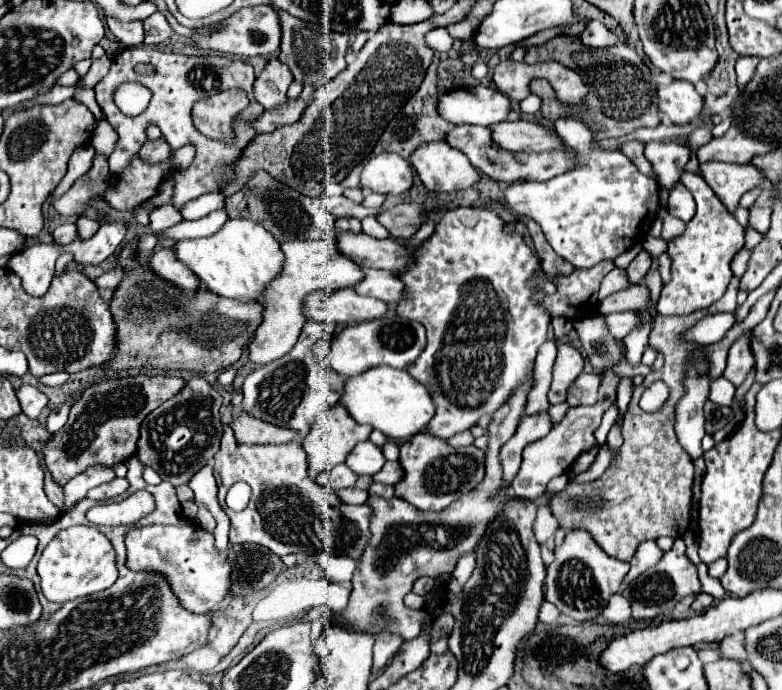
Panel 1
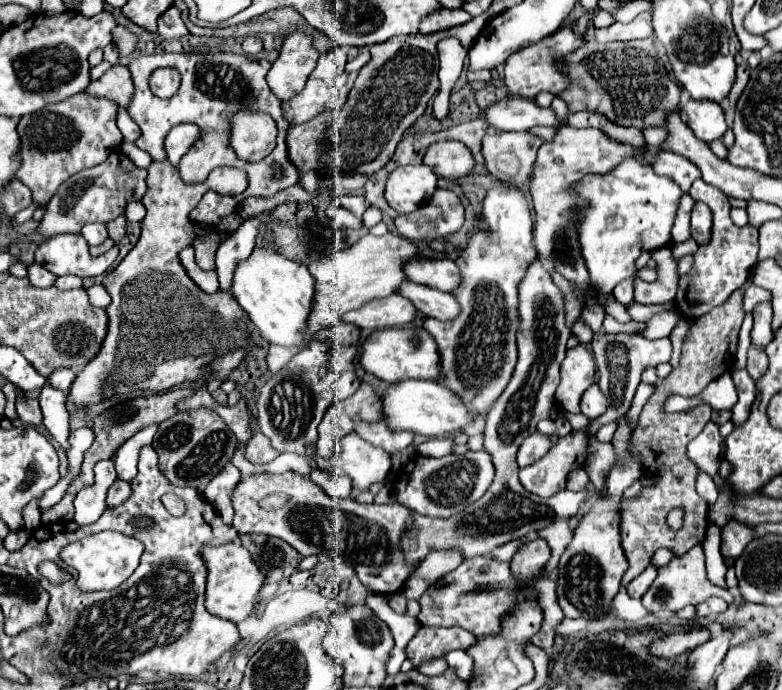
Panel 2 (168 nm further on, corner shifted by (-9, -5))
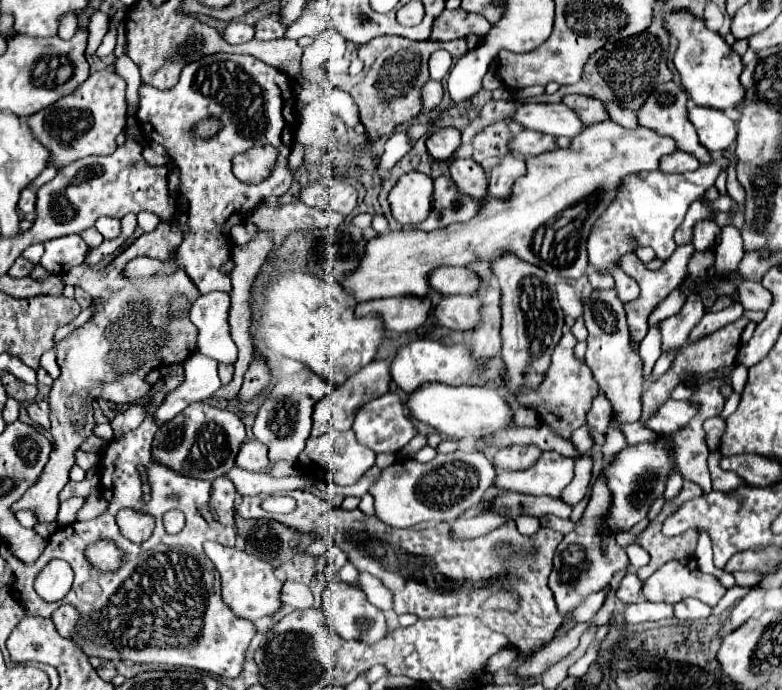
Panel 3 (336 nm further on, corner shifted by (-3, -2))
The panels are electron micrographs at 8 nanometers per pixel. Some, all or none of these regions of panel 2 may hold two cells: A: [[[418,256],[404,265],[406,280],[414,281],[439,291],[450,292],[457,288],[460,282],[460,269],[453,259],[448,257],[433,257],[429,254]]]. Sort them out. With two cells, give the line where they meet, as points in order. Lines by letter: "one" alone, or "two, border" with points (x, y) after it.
A: one

